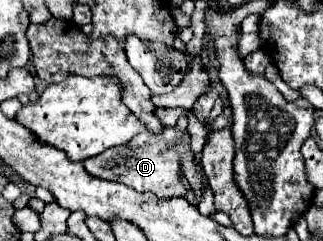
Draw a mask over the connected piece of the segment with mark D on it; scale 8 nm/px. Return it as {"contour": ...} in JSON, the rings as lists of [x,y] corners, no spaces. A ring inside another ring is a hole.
{"contour":[[[167,127],[165,133],[153,135],[153,141],[147,143],[145,135],[137,135],[127,145],[119,145],[117,149],[107,149],[101,153],[101,157],[91,157],[89,161],[83,161],[89,175],[105,181],[117,181],[125,183],[127,187],[139,191],[139,193],[155,193],[161,199],[171,197],[183,197],[191,205],[199,205],[203,189],[207,185],[207,179],[201,171],[201,167],[195,163],[195,153],[191,149],[191,135],[185,131],[179,131],[177,127]],[[179,175],[185,175],[189,187],[183,187],[183,181]]]}

